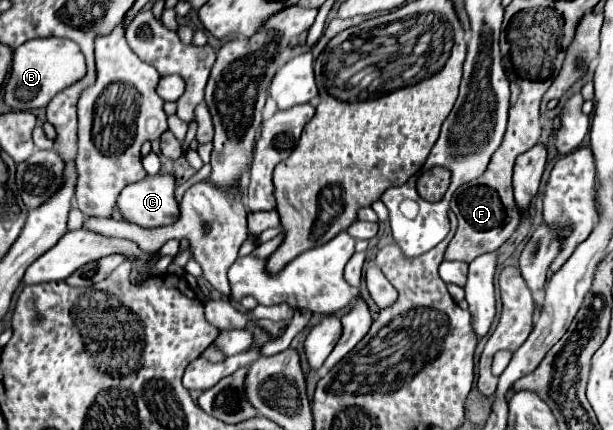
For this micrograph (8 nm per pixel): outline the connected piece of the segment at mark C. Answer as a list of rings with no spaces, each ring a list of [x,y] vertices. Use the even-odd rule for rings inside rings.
[[[153,175],[139,183],[127,185],[119,199],[117,209],[123,221],[143,229],[171,225],[177,219],[179,205],[175,201],[175,175]]]

